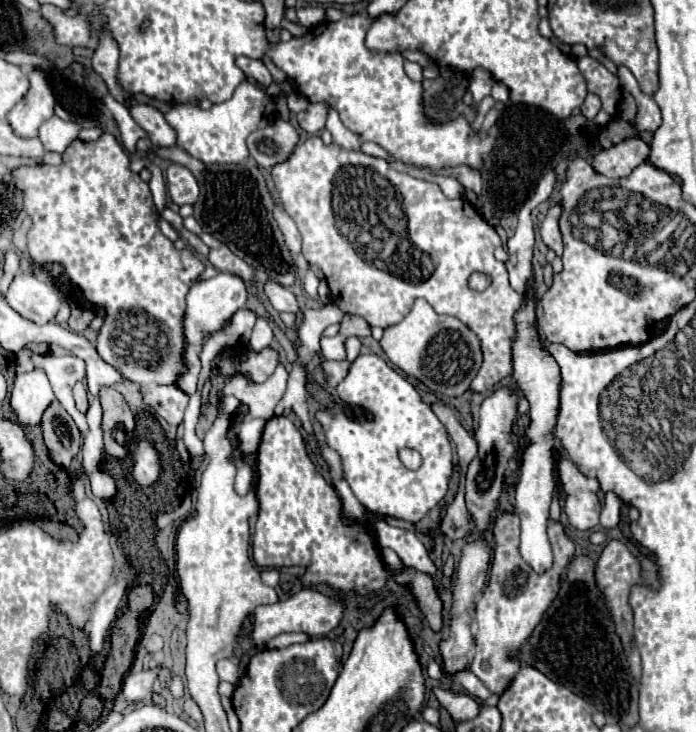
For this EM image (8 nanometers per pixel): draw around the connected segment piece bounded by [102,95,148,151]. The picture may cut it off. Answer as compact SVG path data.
M106 95L102 97L104 105L110 109L110 113L114 115L114 119L118 121L118 127L120 127L120 133L122 133L122 143L128 151L134 151L136 149L136 143L138 139L142 137L148 137L148 133L136 125L136 121L130 117L128 113L128 107L124 107L120 101L116 101L112 95Z

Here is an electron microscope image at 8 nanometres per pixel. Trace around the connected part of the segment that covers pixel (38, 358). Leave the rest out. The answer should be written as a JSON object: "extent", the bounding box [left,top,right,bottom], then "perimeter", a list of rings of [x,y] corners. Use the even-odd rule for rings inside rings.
{"extent":[34,355,88,439],"perimeter":[[[34,355],[34,365],[44,369],[46,377],[52,381],[56,399],[64,405],[64,409],[74,417],[82,439],[88,435],[88,423],[86,417],[74,407],[74,399],[72,399],[72,385],[76,381],[80,381],[86,373],[84,369],[84,361],[74,357],[74,355],[66,355],[66,357],[56,357],[56,355]]]}

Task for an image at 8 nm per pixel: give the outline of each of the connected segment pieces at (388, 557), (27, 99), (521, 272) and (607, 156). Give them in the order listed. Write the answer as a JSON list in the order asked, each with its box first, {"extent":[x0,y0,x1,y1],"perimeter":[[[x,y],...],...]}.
[{"extent":[382,549,404,573],"perimeter":[[[382,549],[382,559],[384,559],[386,567],[390,567],[394,573],[404,567],[402,561],[400,561],[400,557],[396,557],[396,553],[392,553],[392,549]]]},{"extent":[8,67,56,137],"perimeter":[[[36,67],[28,75],[28,79],[30,79],[28,93],[8,113],[8,123],[20,137],[36,137],[38,127],[54,115],[56,105],[56,97],[50,87],[46,71]]]},{"extent":[506,217,534,293],"perimeter":[[[522,217],[514,237],[508,239],[508,261],[506,269],[510,275],[510,285],[518,293],[526,293],[526,281],[534,275],[532,271],[532,249],[534,249],[534,231],[532,219]]]},{"extent":[590,137,650,177],"perimeter":[[[628,137],[610,149],[596,153],[590,165],[596,173],[606,177],[628,177],[636,165],[650,157],[650,147],[640,137]]]}]

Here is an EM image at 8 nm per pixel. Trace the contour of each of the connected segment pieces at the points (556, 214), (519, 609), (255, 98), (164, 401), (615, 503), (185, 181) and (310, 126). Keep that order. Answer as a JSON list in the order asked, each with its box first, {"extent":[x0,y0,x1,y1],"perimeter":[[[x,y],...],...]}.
[{"extent":[540,203,564,255],"perimeter":[[[554,203],[548,213],[546,213],[546,219],[542,221],[540,225],[540,235],[542,235],[542,241],[556,251],[556,255],[562,253],[562,235],[560,235],[560,227],[558,227],[558,221],[560,221],[560,215],[564,211],[564,205],[562,203]]]},{"extent":[470,511,574,695],"perimeter":[[[498,511],[492,525],[492,565],[490,565],[490,579],[484,587],[482,597],[476,603],[476,621],[478,621],[478,633],[476,633],[476,655],[470,665],[472,673],[494,693],[502,695],[506,687],[512,683],[512,677],[520,669],[520,661],[510,661],[520,645],[530,637],[532,629],[540,623],[546,609],[552,605],[552,601],[558,597],[560,591],[560,573],[574,557],[574,543],[564,533],[562,525],[558,521],[548,521],[548,537],[552,543],[554,553],[554,565],[548,569],[548,573],[536,575],[532,567],[520,557],[518,551],[518,535],[520,535],[520,519],[514,511]]]},{"extent":[164,79,276,163],"perimeter":[[[244,79],[230,101],[216,103],[210,109],[198,109],[194,105],[172,105],[164,117],[176,131],[176,145],[188,151],[192,157],[204,163],[240,163],[248,157],[246,137],[258,127],[276,121],[276,101],[258,83]]]},{"extent":[12,133,204,425],"perimeter":[[[104,133],[98,141],[74,139],[68,145],[68,149],[62,153],[62,163],[60,165],[56,165],[56,167],[54,165],[38,165],[36,169],[34,167],[20,167],[20,169],[16,169],[16,173],[12,173],[12,179],[16,181],[16,189],[20,189],[20,195],[22,195],[22,201],[24,201],[24,213],[32,219],[32,227],[26,235],[28,237],[28,255],[32,257],[32,261],[34,263],[58,263],[58,265],[62,265],[62,269],[72,279],[72,283],[76,283],[80,287],[86,301],[90,301],[92,305],[104,309],[106,315],[104,315],[104,323],[102,323],[102,327],[98,331],[98,337],[96,337],[96,351],[126,381],[134,383],[140,389],[142,401],[146,405],[150,405],[166,423],[178,425],[182,421],[182,415],[184,415],[186,405],[188,405],[188,393],[184,393],[178,387],[178,379],[184,377],[184,373],[188,373],[188,367],[184,363],[184,349],[186,349],[186,345],[184,345],[184,305],[186,305],[188,289],[194,283],[200,281],[200,275],[204,271],[204,263],[190,249],[178,251],[174,247],[174,243],[168,237],[162,235],[162,231],[158,227],[158,211],[152,203],[152,193],[148,189],[148,183],[144,183],[140,179],[140,175],[130,169],[130,155],[122,147],[122,143],[118,143],[114,139],[112,133]]]},{"extent":[600,491,620,529],"perimeter":[[[608,491],[604,495],[604,509],[602,509],[602,515],[600,515],[600,525],[604,529],[610,529],[610,527],[616,527],[618,521],[620,521],[620,497],[616,497],[616,493]]]},{"extent":[166,165,198,205],"perimeter":[[[170,165],[166,171],[170,199],[176,205],[194,205],[198,199],[198,183],[194,175],[182,165]]]},{"extent":[298,103,326,135],"perimeter":[[[310,103],[310,107],[306,111],[300,111],[298,113],[298,125],[310,133],[310,135],[316,135],[318,131],[324,129],[324,123],[326,123],[326,107],[324,103]]]}]

